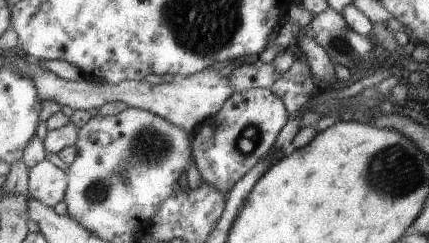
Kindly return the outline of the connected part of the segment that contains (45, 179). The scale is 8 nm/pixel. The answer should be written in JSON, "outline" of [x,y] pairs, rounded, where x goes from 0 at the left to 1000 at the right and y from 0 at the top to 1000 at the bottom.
{"outline":[[[96,663],[68,704],[68,811],[114,856],[145,835],[159,765],[161,716],[124,679],[119,663]]]}

